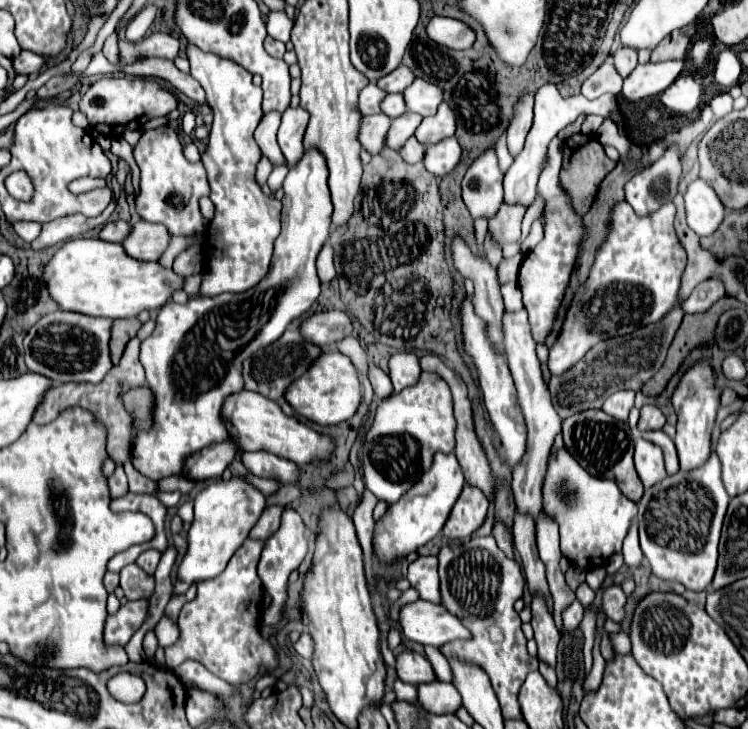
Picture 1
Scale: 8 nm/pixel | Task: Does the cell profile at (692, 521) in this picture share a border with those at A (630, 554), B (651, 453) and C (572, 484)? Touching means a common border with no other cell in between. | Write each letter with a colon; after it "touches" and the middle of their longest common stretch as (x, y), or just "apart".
A: touches (639, 542)
B: touches (657, 482)
C: touches (636, 511)

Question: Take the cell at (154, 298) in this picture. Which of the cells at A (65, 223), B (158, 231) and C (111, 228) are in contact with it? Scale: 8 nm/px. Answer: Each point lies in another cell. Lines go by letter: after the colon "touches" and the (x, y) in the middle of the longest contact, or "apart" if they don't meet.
A: touches (74, 238)
B: touches (134, 257)
C: touches (105, 240)

